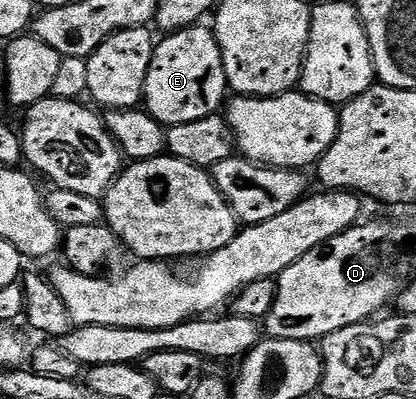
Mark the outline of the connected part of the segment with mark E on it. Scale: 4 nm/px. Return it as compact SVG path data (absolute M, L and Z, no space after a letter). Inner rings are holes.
M192 26L181 28L174 34L164 35L155 45L155 53L149 62L149 74L145 74L145 90L142 103L145 111L164 126L181 122L197 122L197 118L216 115L224 107L229 96L227 75L223 65L223 55L210 27Z

